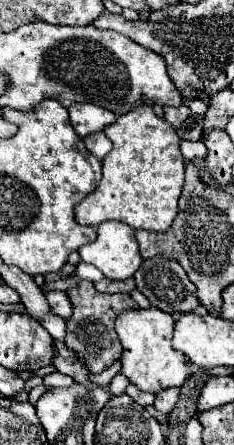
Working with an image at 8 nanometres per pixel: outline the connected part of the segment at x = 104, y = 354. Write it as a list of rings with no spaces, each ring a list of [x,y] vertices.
[[[79,280],[67,290],[67,298],[73,306],[73,316],[67,320],[67,338],[63,340],[69,350],[87,366],[91,374],[99,374],[121,358],[121,342],[115,332],[115,318],[125,310],[137,310],[137,302],[129,294],[101,294],[93,288],[93,282]]]

